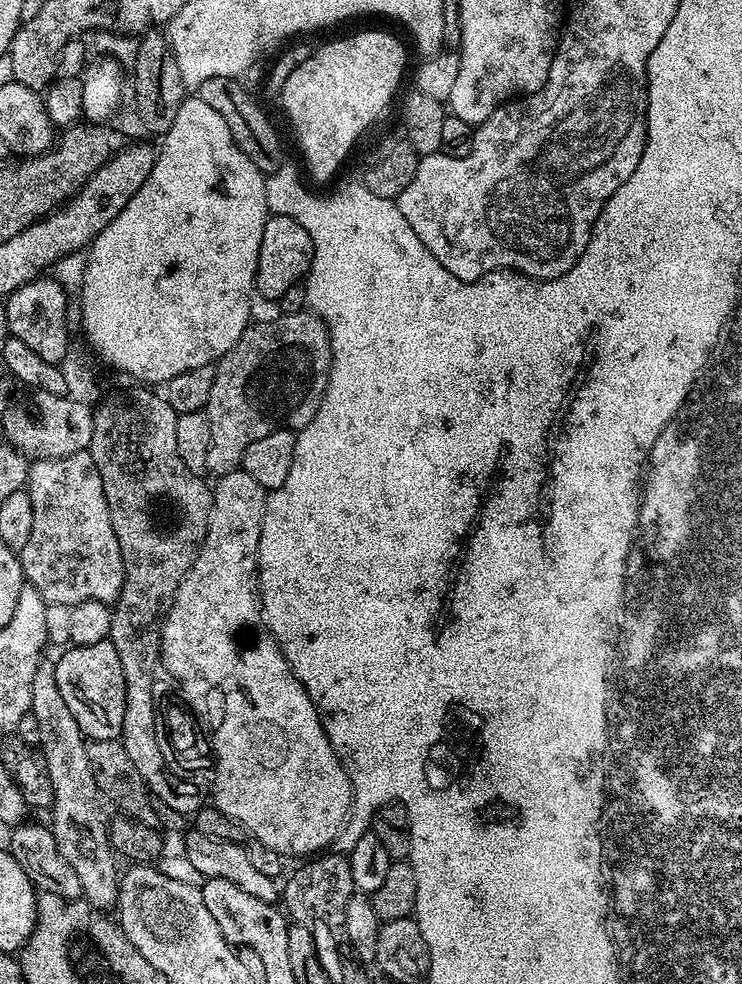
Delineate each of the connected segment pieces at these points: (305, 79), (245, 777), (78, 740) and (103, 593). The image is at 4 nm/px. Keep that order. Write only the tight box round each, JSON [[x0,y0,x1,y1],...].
[[278,32,407,179],[160,470,354,858],[30,663,121,910],[18,450,124,606]]

